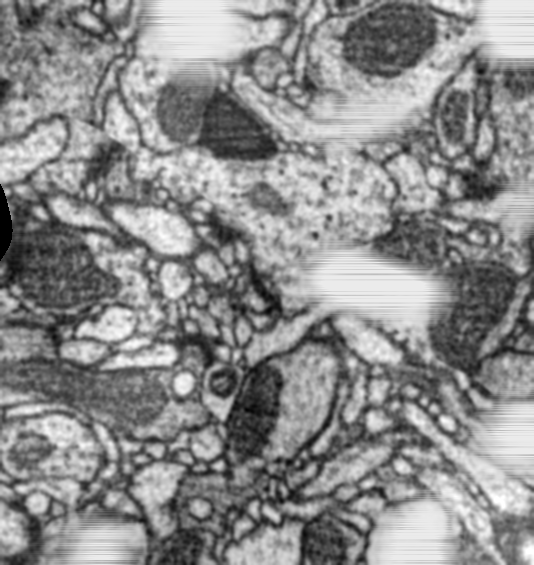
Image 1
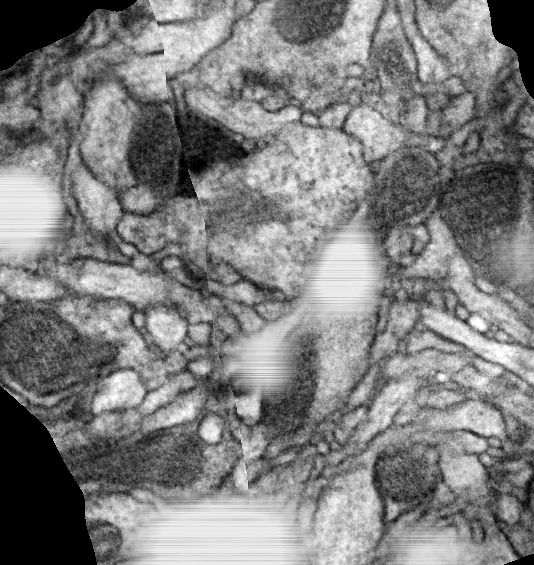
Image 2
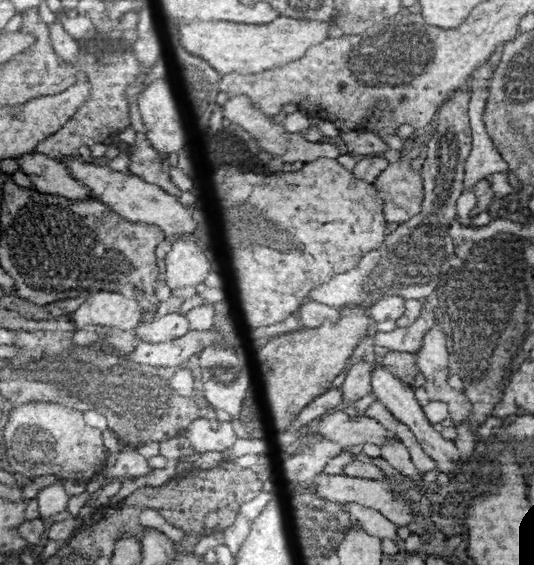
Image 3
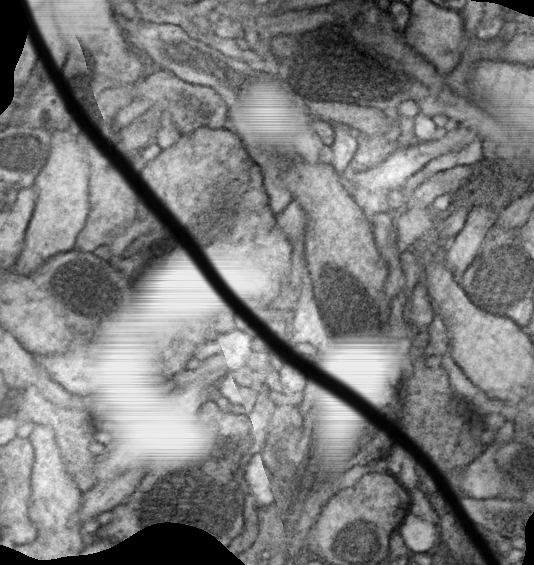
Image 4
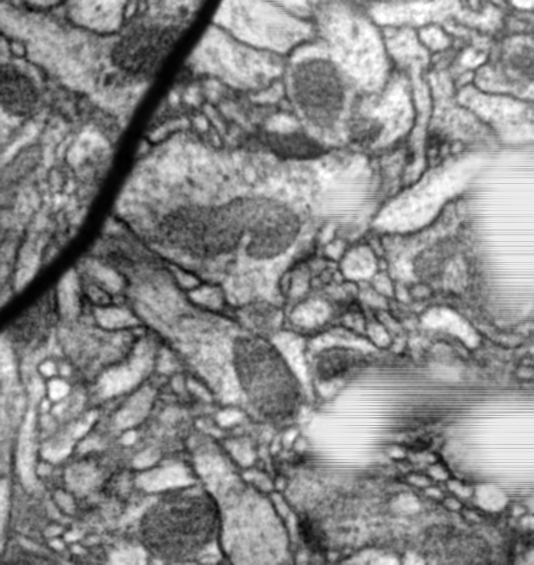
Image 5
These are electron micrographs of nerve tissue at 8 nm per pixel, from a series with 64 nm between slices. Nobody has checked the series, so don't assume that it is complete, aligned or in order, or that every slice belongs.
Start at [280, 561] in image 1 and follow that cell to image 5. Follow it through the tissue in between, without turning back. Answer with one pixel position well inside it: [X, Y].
[257, 543]

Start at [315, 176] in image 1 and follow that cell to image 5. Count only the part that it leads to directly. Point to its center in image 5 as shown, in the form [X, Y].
[239, 227]

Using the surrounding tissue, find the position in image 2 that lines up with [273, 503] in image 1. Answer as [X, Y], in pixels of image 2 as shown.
[332, 470]

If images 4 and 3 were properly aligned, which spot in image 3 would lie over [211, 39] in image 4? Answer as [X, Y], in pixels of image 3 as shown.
[468, 182]

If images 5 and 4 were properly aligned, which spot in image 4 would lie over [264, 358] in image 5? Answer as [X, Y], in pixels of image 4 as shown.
[330, 300]

